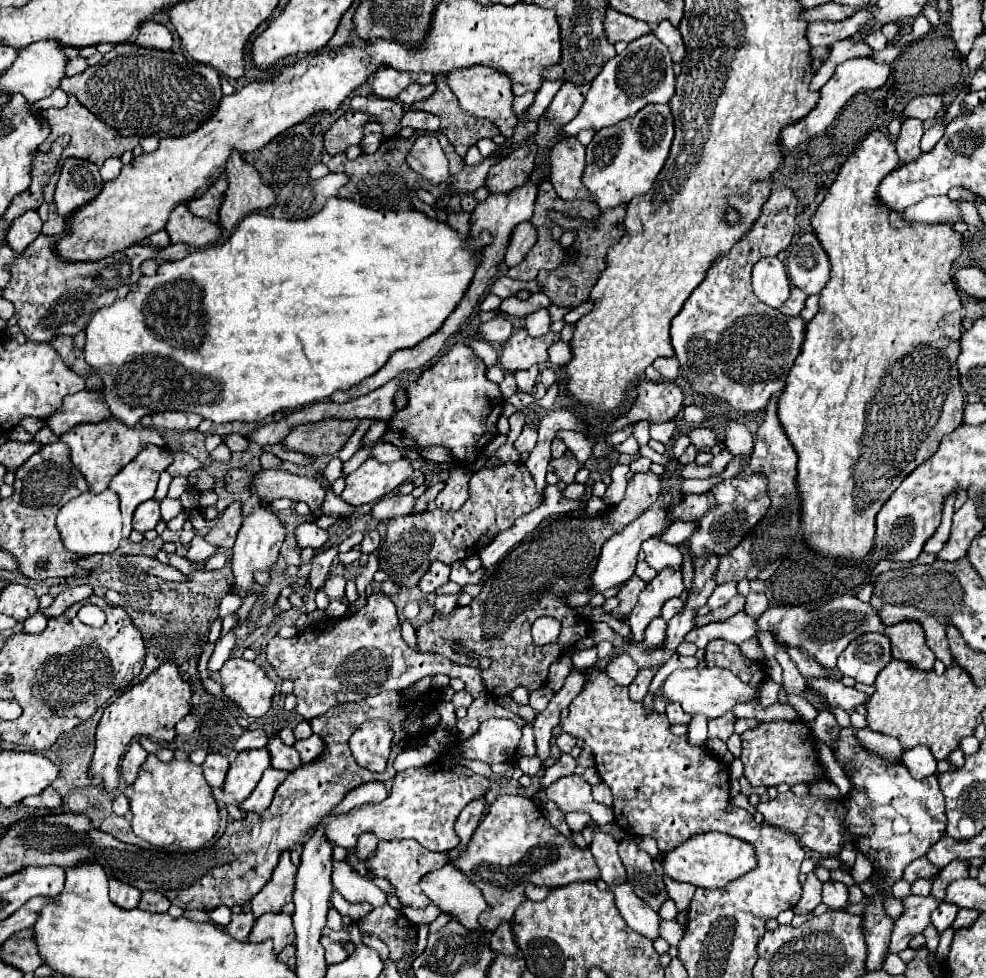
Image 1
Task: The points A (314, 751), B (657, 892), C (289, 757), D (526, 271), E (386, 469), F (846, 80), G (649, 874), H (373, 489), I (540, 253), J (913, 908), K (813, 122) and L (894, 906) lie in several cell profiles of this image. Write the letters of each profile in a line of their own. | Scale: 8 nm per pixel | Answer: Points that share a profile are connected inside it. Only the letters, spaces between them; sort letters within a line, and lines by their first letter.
A
B G
C
D I
E H
F K
J
L

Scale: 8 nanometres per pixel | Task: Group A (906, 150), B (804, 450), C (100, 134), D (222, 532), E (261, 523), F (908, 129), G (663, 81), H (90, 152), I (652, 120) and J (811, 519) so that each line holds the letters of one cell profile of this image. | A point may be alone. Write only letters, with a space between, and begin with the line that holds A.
A F
B J
C H
D
E
G
I

